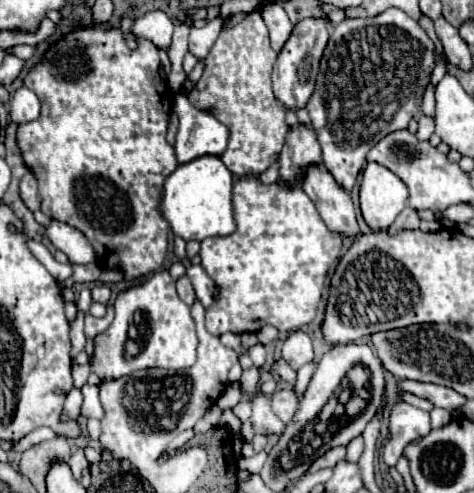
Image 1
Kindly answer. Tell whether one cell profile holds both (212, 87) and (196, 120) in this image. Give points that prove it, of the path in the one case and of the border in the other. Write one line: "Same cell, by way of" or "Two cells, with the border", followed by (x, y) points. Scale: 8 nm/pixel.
Two cells, with the border (185, 93), (187, 99), (197, 109), (213, 114), (229, 129), (227, 148), (220, 156)

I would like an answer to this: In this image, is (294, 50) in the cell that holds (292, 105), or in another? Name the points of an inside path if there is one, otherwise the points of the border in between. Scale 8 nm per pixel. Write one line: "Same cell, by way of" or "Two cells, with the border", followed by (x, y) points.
Same cell, by way of (290, 102), (286, 65), (292, 57)

